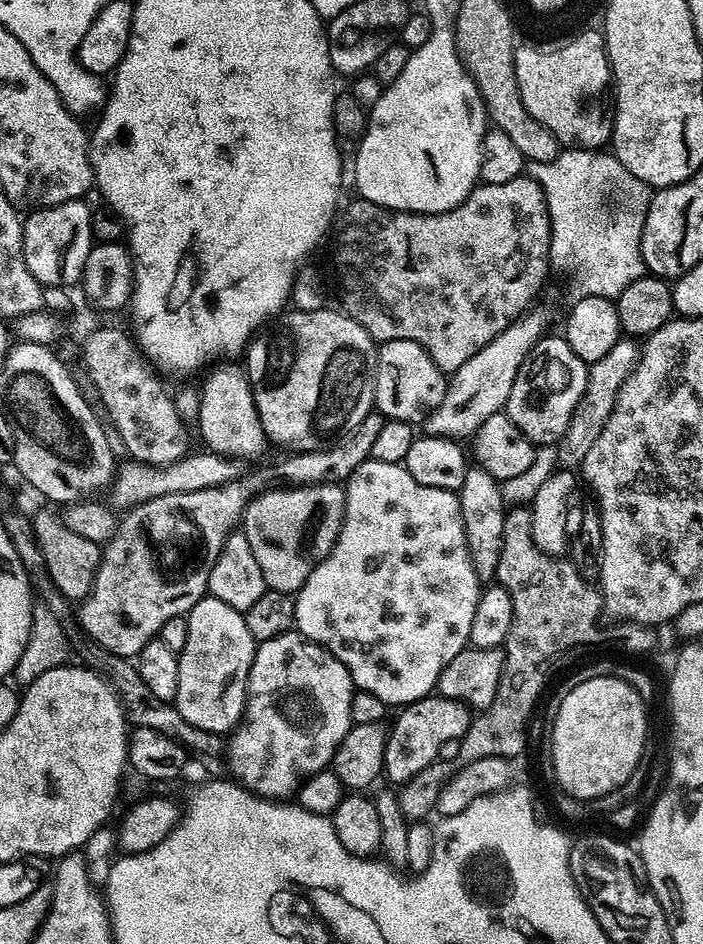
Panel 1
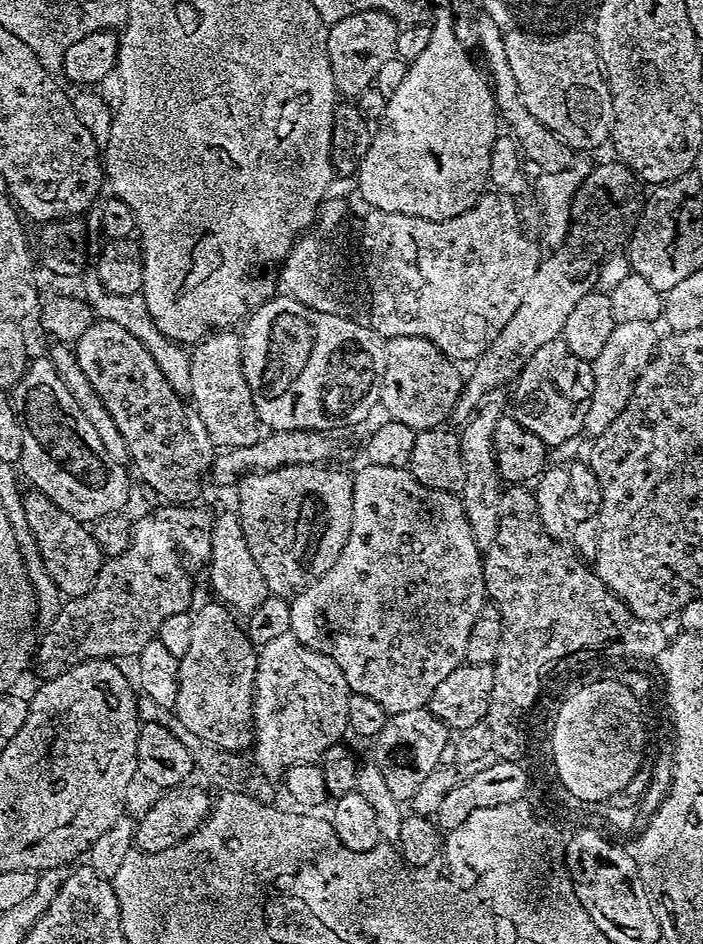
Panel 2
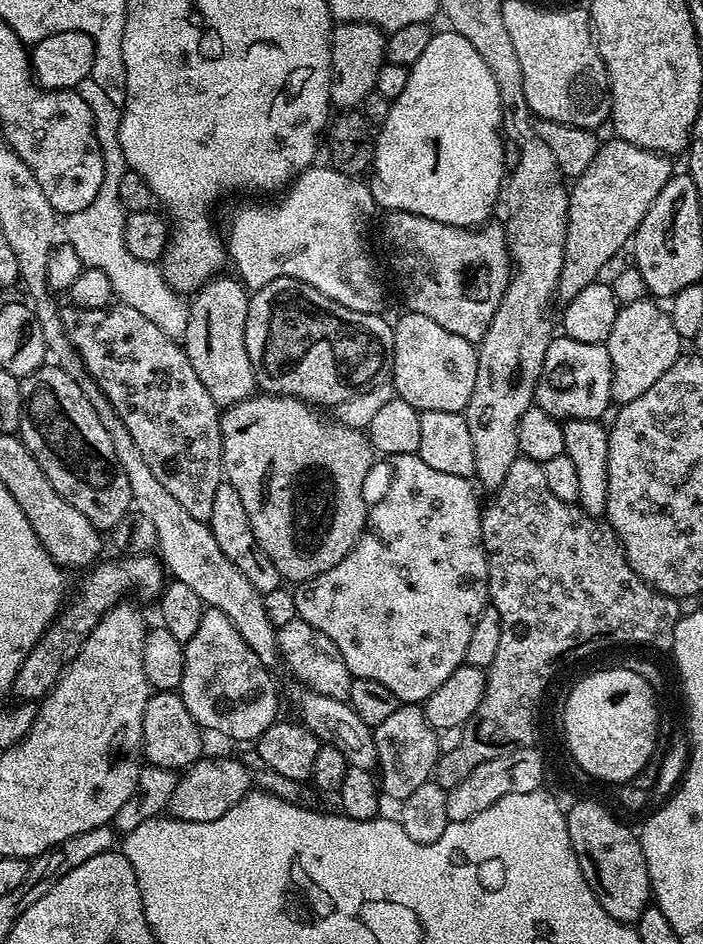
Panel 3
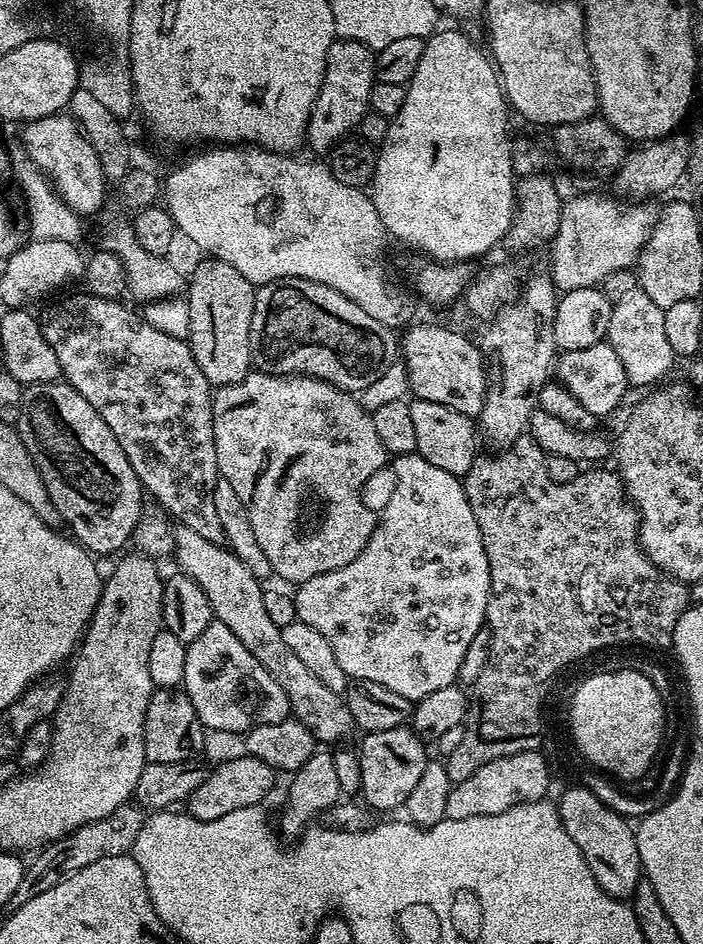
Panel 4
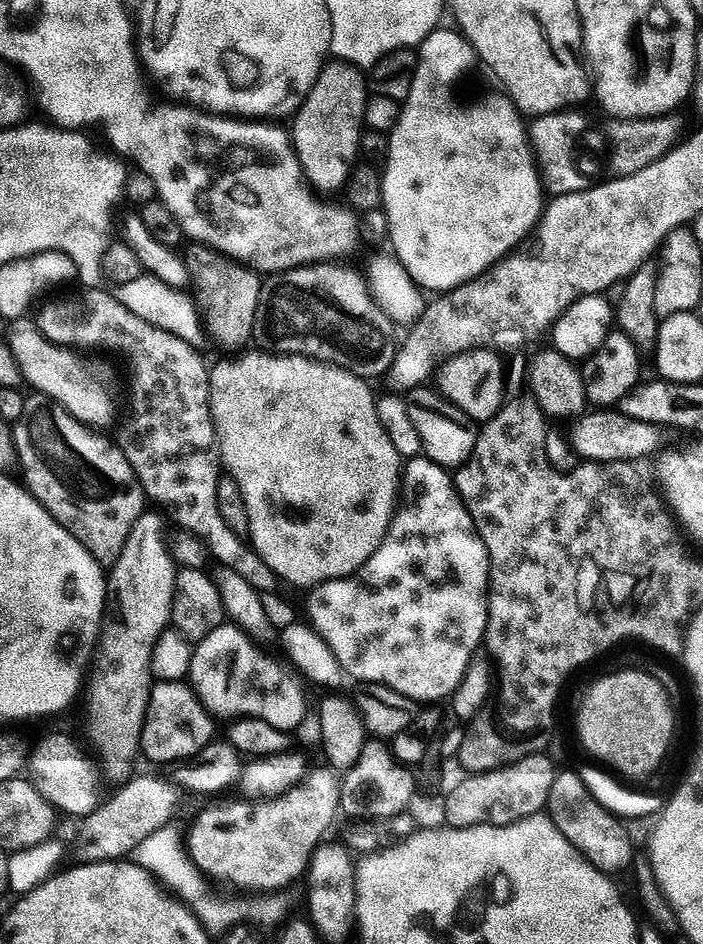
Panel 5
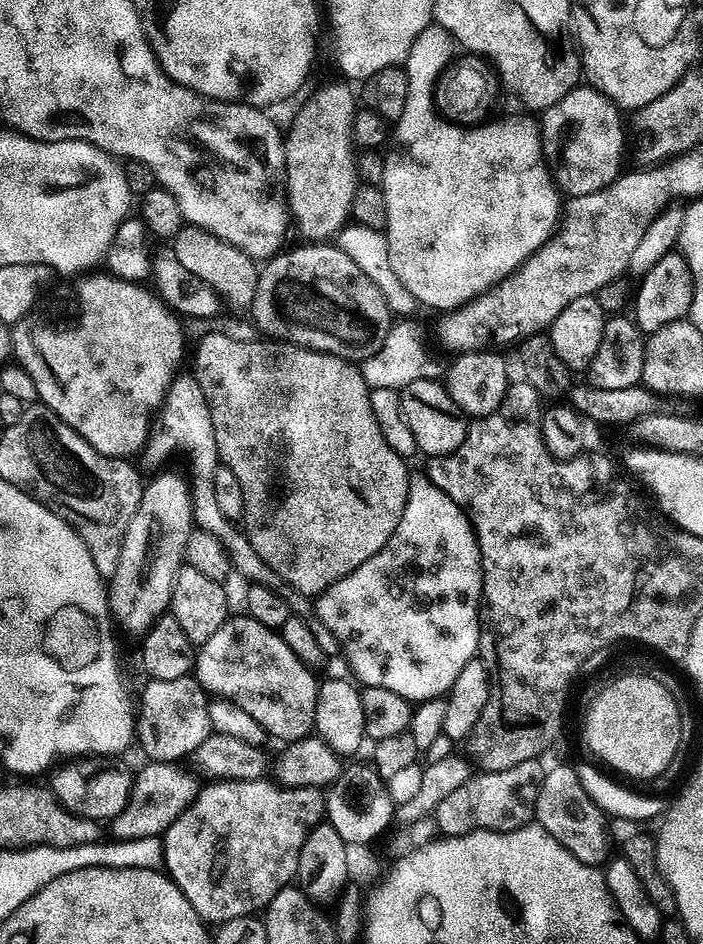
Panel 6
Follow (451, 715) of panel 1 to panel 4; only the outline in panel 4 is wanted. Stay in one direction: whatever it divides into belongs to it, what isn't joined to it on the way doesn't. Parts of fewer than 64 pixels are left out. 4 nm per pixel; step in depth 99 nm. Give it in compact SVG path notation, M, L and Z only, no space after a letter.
M401 726L394 730L369 732L363 737L358 755L362 766L362 782L359 795L368 808L377 813L398 809L407 802L407 796L418 783L422 770L430 759L425 741L421 740L411 727Z

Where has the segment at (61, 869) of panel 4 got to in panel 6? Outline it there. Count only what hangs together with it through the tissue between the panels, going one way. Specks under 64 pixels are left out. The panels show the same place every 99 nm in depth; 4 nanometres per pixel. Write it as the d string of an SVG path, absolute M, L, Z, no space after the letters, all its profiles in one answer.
M145 763L145 768L135 773L132 793L124 809L110 821L112 836L117 840L160 836L186 809L198 791L197 777L191 771L183 772L176 764Z

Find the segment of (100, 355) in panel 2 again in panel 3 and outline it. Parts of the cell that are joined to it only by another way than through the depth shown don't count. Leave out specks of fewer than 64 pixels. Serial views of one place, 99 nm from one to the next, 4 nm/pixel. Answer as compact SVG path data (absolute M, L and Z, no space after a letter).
M119 302L106 308L60 308L61 320L68 332L69 340L76 348L83 371L104 392L112 403L113 410L125 424L139 453L150 466L151 473L186 506L195 520L207 521L214 506L214 490L222 482L224 460L222 458L222 434L220 433L221 409L210 398L202 378L194 374L190 358L177 341L169 340L158 326L144 318L137 310Z

